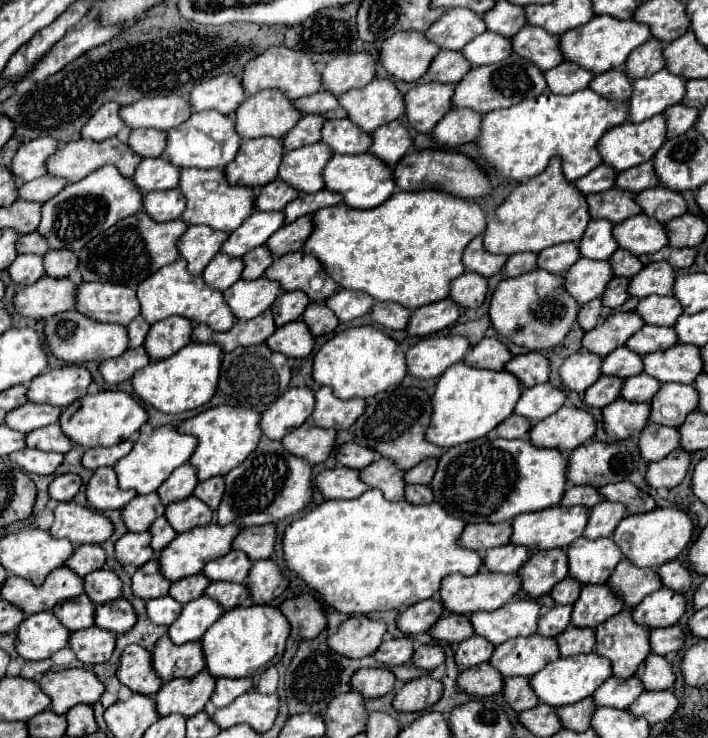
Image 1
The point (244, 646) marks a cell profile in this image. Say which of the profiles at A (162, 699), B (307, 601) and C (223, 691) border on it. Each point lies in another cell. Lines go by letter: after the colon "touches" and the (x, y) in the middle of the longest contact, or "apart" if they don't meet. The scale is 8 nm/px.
A: touches (211, 673)
B: touches (287, 621)
C: touches (236, 677)

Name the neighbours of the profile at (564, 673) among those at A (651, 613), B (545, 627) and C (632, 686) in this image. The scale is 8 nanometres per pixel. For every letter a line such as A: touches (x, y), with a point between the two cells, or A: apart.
A: apart
B: apart
C: touches (601, 685)

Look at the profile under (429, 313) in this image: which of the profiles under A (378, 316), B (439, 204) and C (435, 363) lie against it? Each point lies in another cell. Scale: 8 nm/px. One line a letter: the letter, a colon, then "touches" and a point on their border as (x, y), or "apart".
A: touches (408, 321)
B: touches (430, 303)
C: touches (431, 334)

